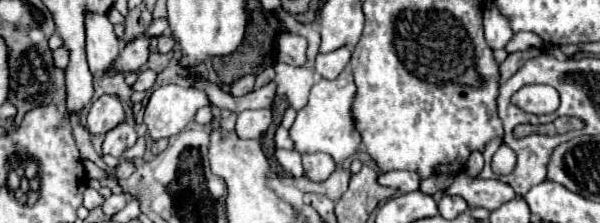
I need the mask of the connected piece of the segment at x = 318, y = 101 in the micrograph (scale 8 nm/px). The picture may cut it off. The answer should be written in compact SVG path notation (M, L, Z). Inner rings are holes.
M345 68L335 80L325 80L325 78L317 80L311 88L309 102L297 112L297 118L289 128L289 136L295 144L293 150L299 154L325 152L333 156L337 166L341 166L347 158L351 158L361 146L361 136L351 120L353 96L355 96L355 82L351 68Z

